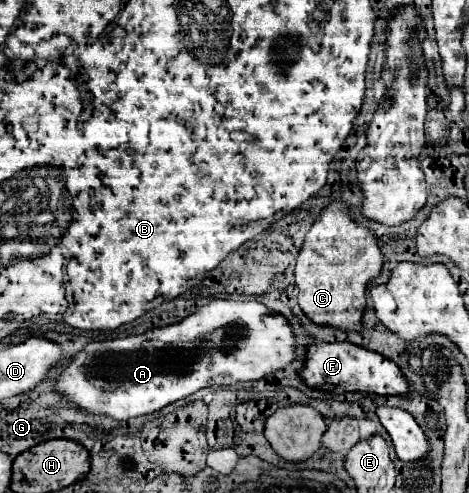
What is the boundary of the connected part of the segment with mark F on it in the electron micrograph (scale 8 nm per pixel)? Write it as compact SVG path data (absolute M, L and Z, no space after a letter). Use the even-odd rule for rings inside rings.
M312 343L308 347L308 357L306 357L306 367L300 371L302 379L310 387L326 389L332 393L344 393L344 391L362 391L362 393L372 393L372 395L408 395L410 383L400 371L400 367L392 361L386 359L380 353L374 353L370 349L358 347L354 343Z

